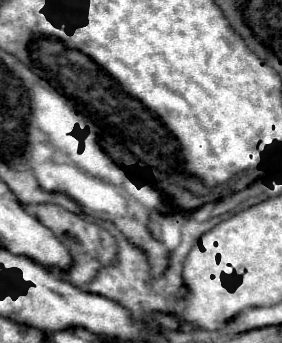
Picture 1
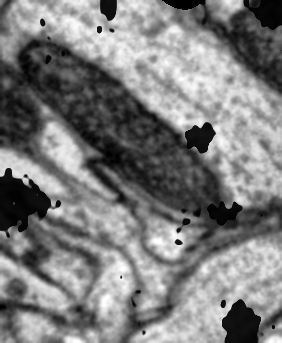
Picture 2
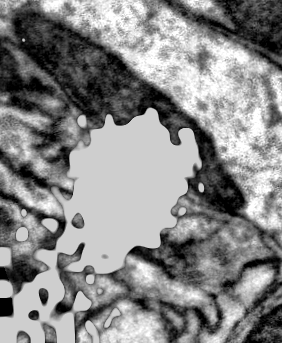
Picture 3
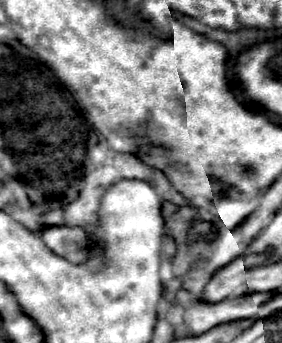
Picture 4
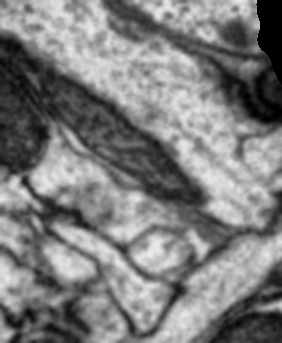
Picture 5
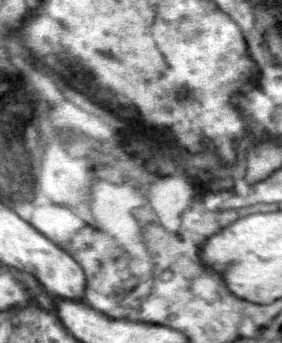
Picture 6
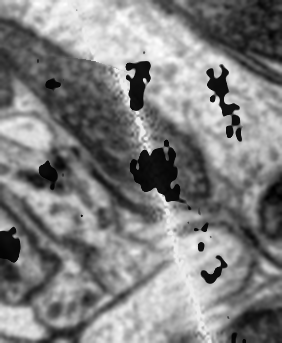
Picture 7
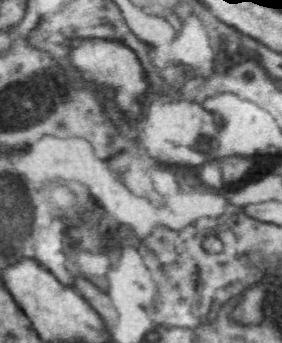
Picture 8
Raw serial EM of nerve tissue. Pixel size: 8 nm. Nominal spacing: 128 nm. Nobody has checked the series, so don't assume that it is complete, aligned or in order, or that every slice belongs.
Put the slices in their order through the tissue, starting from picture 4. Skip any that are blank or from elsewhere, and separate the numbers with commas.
4, 5, 3, 7, 2, 1, 6, 8

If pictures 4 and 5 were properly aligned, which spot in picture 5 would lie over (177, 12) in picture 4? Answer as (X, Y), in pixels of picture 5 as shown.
(145, 25)

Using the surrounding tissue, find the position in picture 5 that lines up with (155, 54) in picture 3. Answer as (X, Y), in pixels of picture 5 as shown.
(118, 61)

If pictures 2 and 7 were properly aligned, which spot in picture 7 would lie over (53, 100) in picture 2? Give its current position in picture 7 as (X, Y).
(35, 84)

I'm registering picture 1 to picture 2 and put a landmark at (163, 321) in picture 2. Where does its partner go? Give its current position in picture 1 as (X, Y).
(150, 303)

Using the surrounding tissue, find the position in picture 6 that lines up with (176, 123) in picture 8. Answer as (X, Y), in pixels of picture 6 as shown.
(182, 99)

